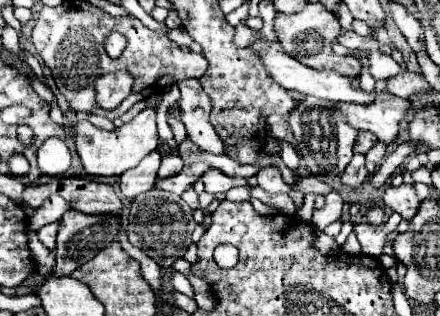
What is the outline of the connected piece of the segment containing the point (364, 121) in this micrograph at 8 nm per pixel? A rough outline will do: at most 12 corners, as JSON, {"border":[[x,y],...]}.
{"border":[[375,97],[369,105],[335,103],[355,129],[395,141],[407,99]]}

